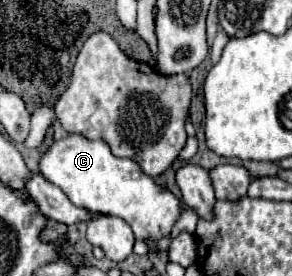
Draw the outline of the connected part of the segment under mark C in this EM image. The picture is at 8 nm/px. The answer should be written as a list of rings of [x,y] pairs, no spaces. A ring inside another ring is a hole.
[[[67,134],[53,142],[39,160],[39,172],[45,180],[59,186],[75,206],[123,218],[139,240],[167,236],[181,214],[179,200],[171,192],[161,190],[137,162],[113,156],[105,142],[87,140],[83,134]]]

